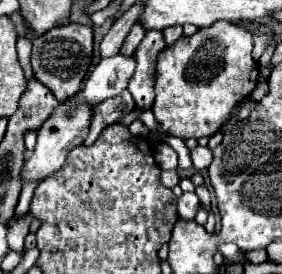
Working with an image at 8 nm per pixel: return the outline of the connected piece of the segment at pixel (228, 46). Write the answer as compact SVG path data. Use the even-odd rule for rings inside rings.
M215 23L215 27L199 29L191 37L181 37L175 45L159 53L157 59L157 77L155 77L155 105L153 113L159 123L161 133L175 135L179 139L201 139L215 135L231 111L245 101L259 83L259 65L251 57L253 41L251 33L241 25L233 23Z

